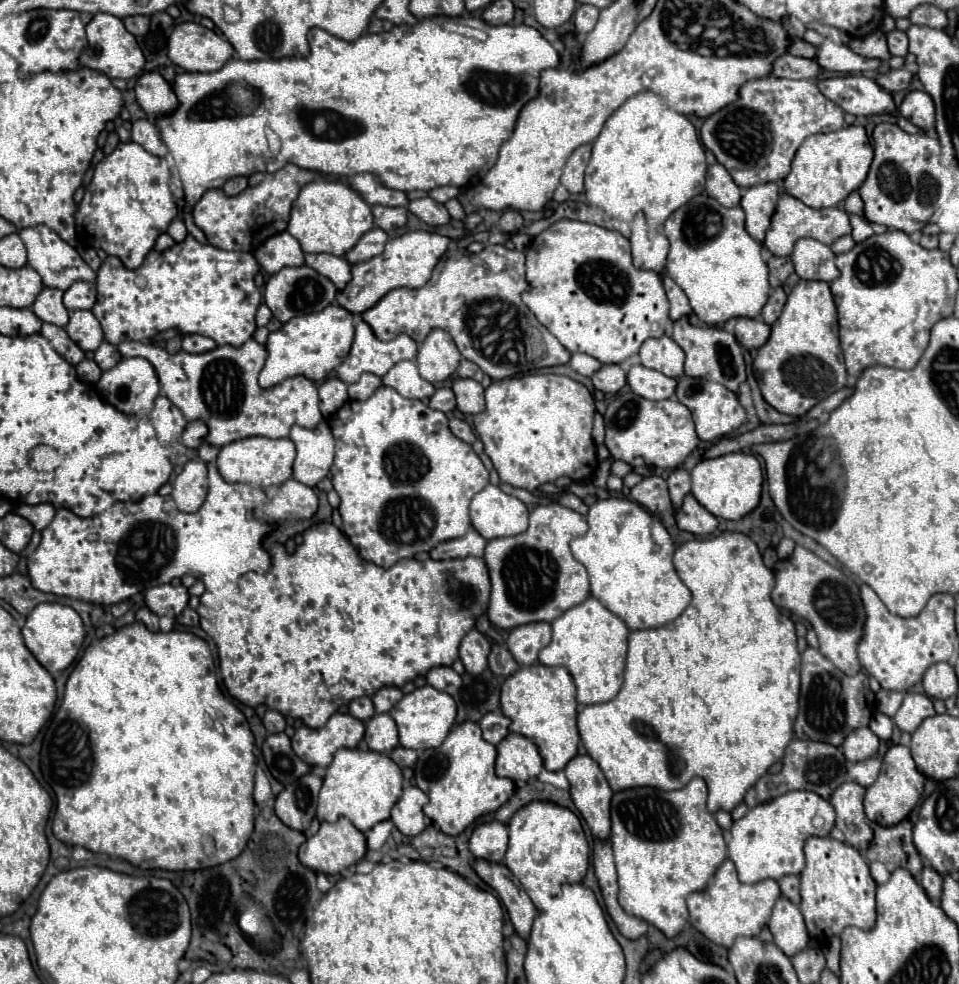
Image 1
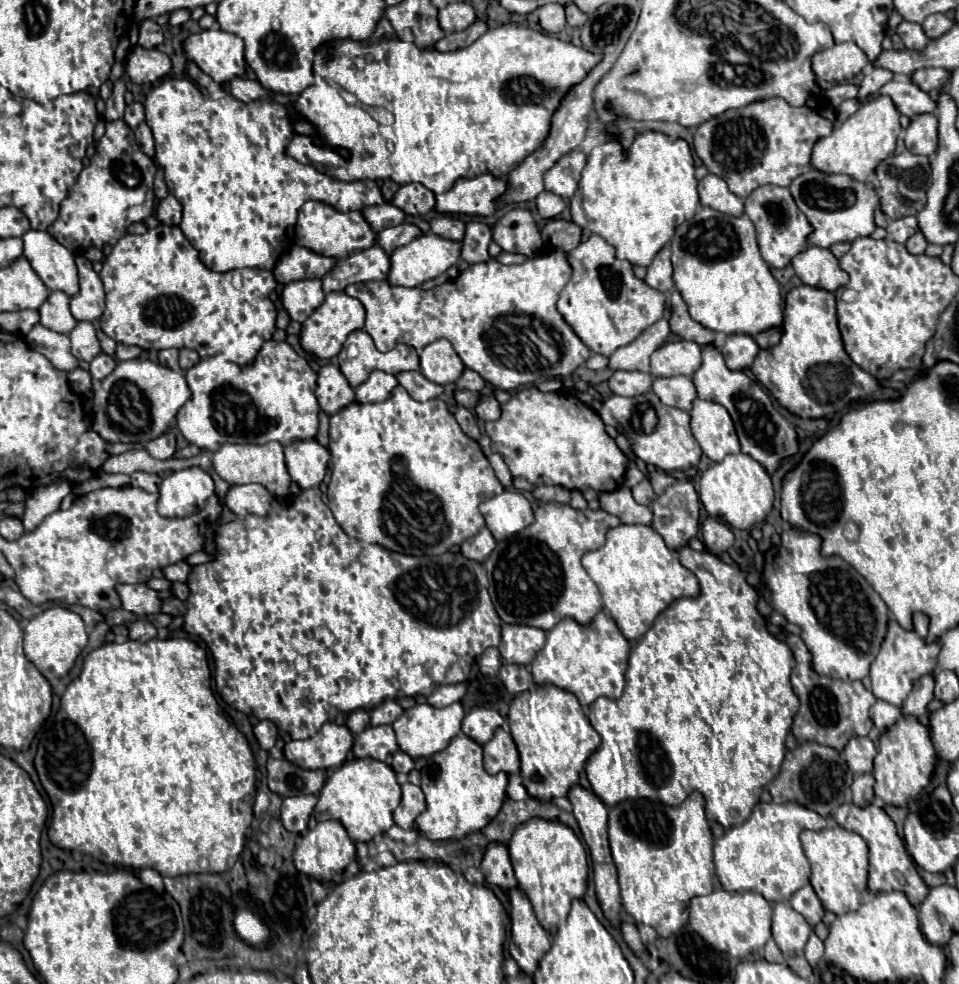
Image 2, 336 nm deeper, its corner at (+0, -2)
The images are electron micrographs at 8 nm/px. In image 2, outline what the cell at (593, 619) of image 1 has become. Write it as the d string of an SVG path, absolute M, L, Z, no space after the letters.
M604 611L599 612L590 624L580 624L574 618L562 618L552 630L548 630L542 654L544 656L536 656L530 664L530 672L536 684L550 682L558 688L564 688L572 692L582 706L592 704L600 696L622 696L630 642Z

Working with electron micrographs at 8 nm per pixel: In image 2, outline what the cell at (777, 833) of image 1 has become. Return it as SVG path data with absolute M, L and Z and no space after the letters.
M758 802L742 826L730 828L714 842L714 866L722 888L758 892L770 902L788 900L810 878L810 864L802 850L800 832L822 828L826 828L826 818L798 802Z

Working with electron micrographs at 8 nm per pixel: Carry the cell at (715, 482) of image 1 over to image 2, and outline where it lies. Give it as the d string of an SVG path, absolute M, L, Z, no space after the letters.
M730 454L722 462L712 464L700 476L698 496L706 508L706 512L714 520L722 520L724 524L740 530L748 530L750 526L760 524L772 510L774 502L774 488L772 480L762 464L758 464L748 454Z

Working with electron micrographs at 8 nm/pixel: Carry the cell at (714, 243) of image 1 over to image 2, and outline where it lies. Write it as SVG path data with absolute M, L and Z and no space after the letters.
M698 208L692 220L676 228L672 238L672 266L674 284L688 304L690 316L704 328L724 334L758 334L762 330L782 324L782 296L780 284L772 276L768 264L762 260L756 240L754 224L748 216L730 216L712 208Z

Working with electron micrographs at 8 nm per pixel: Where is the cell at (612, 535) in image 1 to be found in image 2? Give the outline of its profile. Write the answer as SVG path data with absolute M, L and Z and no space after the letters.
M620 524L610 528L606 532L606 544L586 552L582 566L600 588L604 610L614 618L628 640L642 638L656 616L674 600L700 592L696 576L680 564L676 552L666 546L664 538L652 526L644 524Z

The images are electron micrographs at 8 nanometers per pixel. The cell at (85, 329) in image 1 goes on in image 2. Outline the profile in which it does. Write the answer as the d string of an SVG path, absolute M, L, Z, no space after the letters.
M86 320L78 322L76 328L68 336L72 342L72 354L78 360L90 362L94 356L98 356L102 352L98 338L96 338L96 328L92 322L86 322Z

